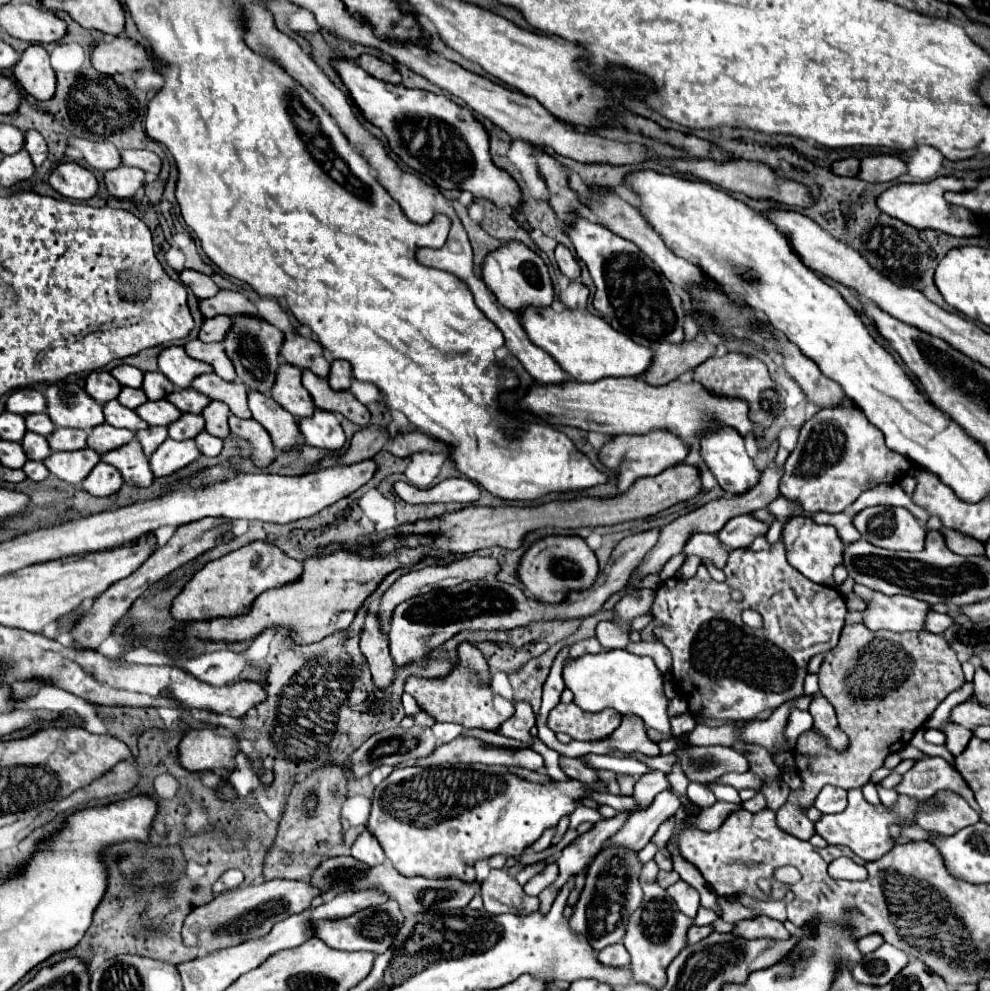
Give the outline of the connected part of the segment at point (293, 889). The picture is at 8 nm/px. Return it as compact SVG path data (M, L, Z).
M272 879L260 885L248 885L248 887L226 891L218 895L214 901L210 901L208 905L196 907L186 917L182 927L184 945L224 949L226 945L238 945L242 941L248 941L250 937L262 937L262 933L268 933L278 921L284 921L294 913L306 911L312 899L318 897L320 893L322 891L310 885L310 881L298 881L298 879L296 881Z

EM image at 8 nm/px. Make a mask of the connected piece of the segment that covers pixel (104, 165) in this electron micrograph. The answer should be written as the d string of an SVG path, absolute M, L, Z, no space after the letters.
M70 137L70 145L78 151L82 151L84 161L98 171L110 171L120 167L122 157L120 149L114 147L110 141L86 141L86 139L76 139Z

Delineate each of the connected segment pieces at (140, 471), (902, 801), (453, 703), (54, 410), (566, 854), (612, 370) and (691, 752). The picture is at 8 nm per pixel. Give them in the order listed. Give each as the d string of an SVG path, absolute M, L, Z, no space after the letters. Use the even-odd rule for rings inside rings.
M130 441L110 453L104 453L102 461L114 465L122 473L124 481L132 487L150 487L154 481L140 441Z
M852 789L848 793L848 807L842 813L834 813L834 815L822 815L822 819L816 823L816 831L818 835L822 835L828 843L834 845L846 845L850 847L858 857L862 857L864 861L876 861L882 855L886 855L888 851L892 851L894 847L894 839L888 831L890 825L916 825L916 813L922 807L922 803L926 803L928 807L936 805L934 799L926 799L926 801L918 801L918 799L910 799L906 795L898 795L898 801L892 807L884 807L884 805L870 805L864 801L862 791L860 789Z
M468 641L458 647L460 665L448 679L430 681L430 679L416 679L410 677L404 685L404 691L410 693L420 707L430 713L436 721L460 723L466 729L484 729L484 731L498 731L500 725L514 715L514 703L506 701L504 697L496 695L488 683L488 665L482 653Z
M74 383L48 385L44 395L48 397L48 415L56 427L92 429L104 423L102 405L86 395L86 391Z
M620 811L614 819L598 821L594 825L594 829L590 829L584 835L580 835L580 839L574 841L574 845L568 845L568 847L562 849L562 853L560 853L560 857L556 861L558 869L560 869L558 879L538 895L538 899L540 899L540 913L546 913L550 909L550 905L554 903L556 895L560 893L560 889L568 883L568 879L576 877L582 869L586 869L588 859L592 859L600 851L602 841L606 841L606 837L610 837L612 833L616 833L622 827L622 821L626 821L628 815L630 813Z
M528 309L520 315L520 321L530 337L530 341L552 355L560 367L572 375L574 381L594 383L604 377L638 377L648 371L654 359L654 349L634 343L624 333L612 329L612 325L592 313L562 309Z
M722 745L682 749L682 751L670 753L670 755L658 755L658 757L646 757L640 753L632 753L632 755L612 753L612 755L640 759L646 765L650 765L652 769L660 769L664 773L670 773L672 767L678 763L678 765L682 765L684 775L696 783L712 783L730 771L736 771L736 773L748 771L748 759L740 753L736 753L732 747L722 747Z

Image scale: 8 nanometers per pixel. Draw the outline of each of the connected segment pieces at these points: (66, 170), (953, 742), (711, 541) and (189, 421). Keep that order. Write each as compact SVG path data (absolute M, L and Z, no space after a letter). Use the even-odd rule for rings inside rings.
M66 161L58 165L50 173L50 185L66 199L76 199L76 201L88 201L98 193L98 181L96 175L72 161Z
M946 725L946 747L954 757L966 749L970 739L972 733L968 729L958 729L958 725Z
M694 533L694 537L690 537L690 541L686 543L686 549L682 553L686 557L696 555L700 559L708 559L718 569L722 569L728 561L728 549L718 541L716 535L710 535L710 533L706 533L706 535Z
M184 413L178 421L174 421L174 425L170 425L168 433L174 441L186 441L186 439L194 439L200 431L204 431L204 417L202 415L194 415L194 413Z

